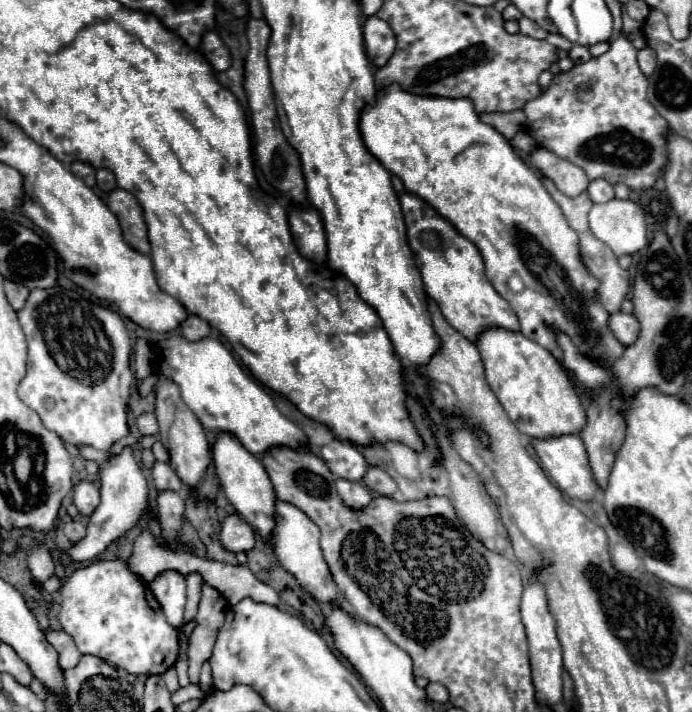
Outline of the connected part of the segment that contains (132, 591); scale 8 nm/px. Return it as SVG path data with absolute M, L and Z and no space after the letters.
M96 561L74 571L60 589L60 623L80 653L112 661L132 675L162 675L178 659L178 629L166 623L150 587L124 561Z

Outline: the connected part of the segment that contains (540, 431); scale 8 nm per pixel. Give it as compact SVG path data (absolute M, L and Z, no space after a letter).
M486 329L478 337L476 347L482 355L490 389L522 435L528 439L550 439L556 435L580 433L586 419L584 403L550 351L522 333L508 329Z

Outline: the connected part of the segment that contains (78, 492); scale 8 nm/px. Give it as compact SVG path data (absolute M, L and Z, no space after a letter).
M90 479L80 481L74 487L74 505L80 509L80 515L92 515L100 505L100 491L90 483Z

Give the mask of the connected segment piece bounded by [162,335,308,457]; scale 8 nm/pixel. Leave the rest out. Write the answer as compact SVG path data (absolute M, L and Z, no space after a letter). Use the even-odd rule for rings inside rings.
M180 335L166 339L166 373L162 375L180 387L184 403L200 419L204 429L234 433L252 455L260 457L270 447L308 449L302 429L278 411L272 397L236 363L218 339L206 337L194 343Z

